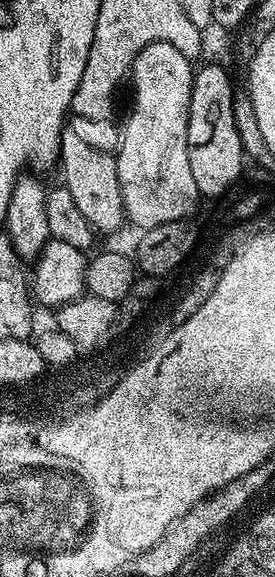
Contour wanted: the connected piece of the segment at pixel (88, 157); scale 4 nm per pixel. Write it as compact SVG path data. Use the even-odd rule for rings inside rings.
M61 131L60 158L58 169L64 175L63 187L70 190L74 206L92 224L97 233L116 232L126 224L124 199L120 183L116 177L116 158L110 151L103 152L92 144L87 144L76 132Z

